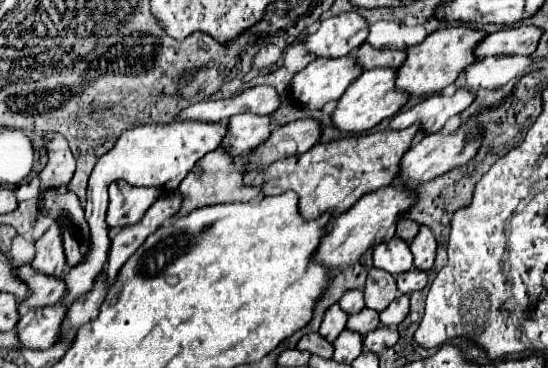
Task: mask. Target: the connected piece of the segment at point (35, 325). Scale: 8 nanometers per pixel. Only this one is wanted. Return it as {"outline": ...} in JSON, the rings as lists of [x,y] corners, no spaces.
{"outline":[[[61,303],[51,307],[35,307],[29,309],[25,317],[21,317],[19,329],[19,345],[21,349],[49,349],[57,343],[57,335],[61,335],[61,319],[65,319],[67,307]]]}

